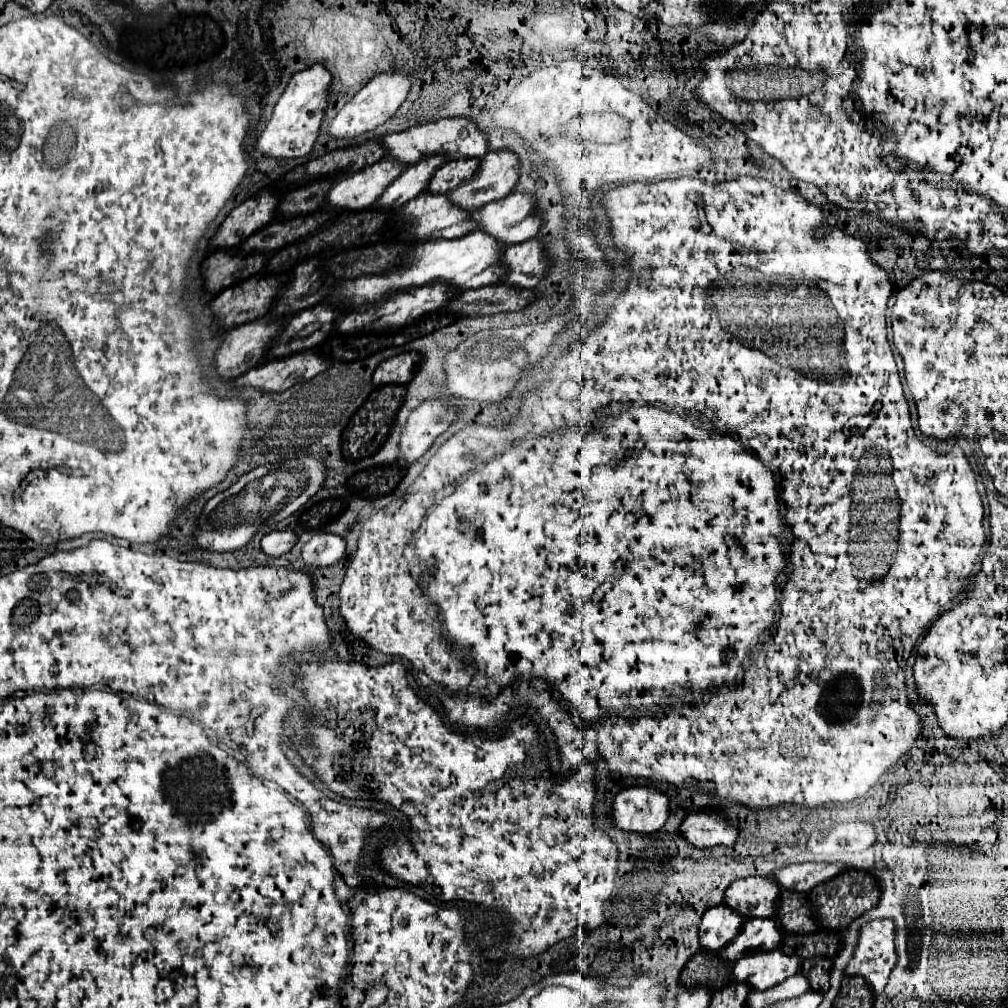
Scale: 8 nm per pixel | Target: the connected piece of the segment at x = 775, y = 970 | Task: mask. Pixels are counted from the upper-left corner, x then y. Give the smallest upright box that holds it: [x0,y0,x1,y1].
[734,950,800,990]

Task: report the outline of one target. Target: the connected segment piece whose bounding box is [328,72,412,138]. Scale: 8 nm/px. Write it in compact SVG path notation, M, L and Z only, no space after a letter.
M384 72L384 74L378 74L374 76L338 114L336 118L332 120L330 124L330 136L334 138L354 138L354 136L360 136L368 130L374 130L376 126L384 124L390 116L394 116L394 112L400 108L400 104L406 100L408 92L410 92L410 86L412 86L412 80L408 74L402 74L402 72Z

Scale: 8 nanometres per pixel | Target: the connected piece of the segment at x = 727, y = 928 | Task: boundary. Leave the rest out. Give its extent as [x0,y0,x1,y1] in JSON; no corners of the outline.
[700,906,746,950]

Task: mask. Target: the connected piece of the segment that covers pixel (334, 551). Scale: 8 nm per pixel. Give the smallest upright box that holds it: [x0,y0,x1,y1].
[302,534,346,568]

